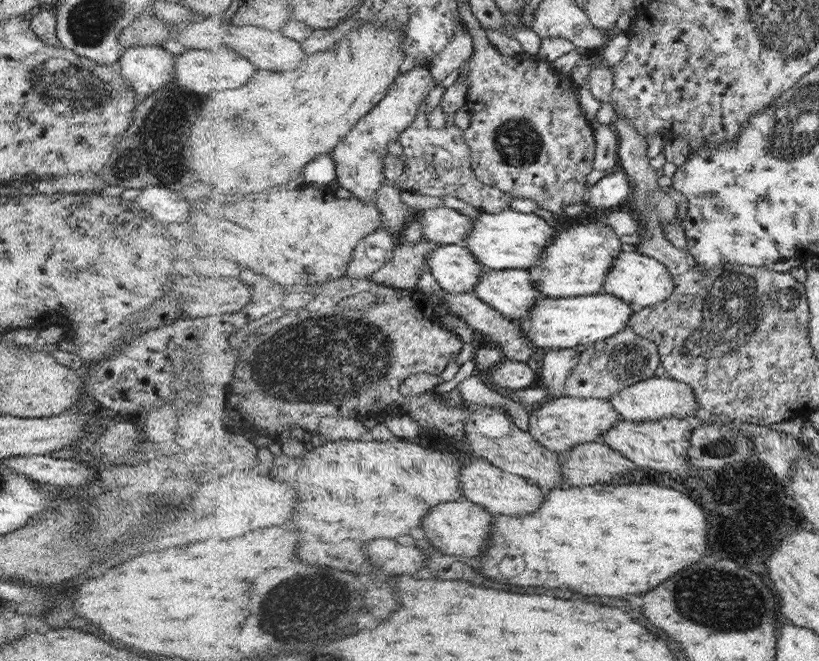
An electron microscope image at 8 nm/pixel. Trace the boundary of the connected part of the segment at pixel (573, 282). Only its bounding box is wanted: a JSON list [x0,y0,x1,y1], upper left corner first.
[528,221,622,298]

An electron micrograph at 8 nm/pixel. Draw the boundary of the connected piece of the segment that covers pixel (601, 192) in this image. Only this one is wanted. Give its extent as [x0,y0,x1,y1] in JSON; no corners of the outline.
[584,168,631,210]

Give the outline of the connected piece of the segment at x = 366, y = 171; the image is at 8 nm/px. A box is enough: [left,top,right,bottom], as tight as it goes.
[332,66,440,201]

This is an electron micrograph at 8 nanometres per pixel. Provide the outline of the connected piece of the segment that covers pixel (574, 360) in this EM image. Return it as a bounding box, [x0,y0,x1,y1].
[538,349,581,398]

